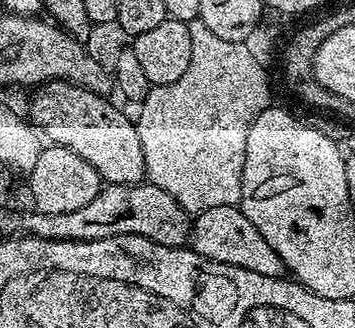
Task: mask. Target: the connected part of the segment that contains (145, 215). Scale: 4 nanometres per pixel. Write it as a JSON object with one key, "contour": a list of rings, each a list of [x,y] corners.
{"contour":[[[149,182],[137,184],[106,184],[88,206],[80,206],[80,210],[72,210],[68,214],[48,214],[37,210],[31,211],[29,235],[38,236],[41,240],[99,240],[109,236],[143,236],[169,248],[185,245],[192,236],[191,213],[182,208],[172,194],[160,190]]]}

